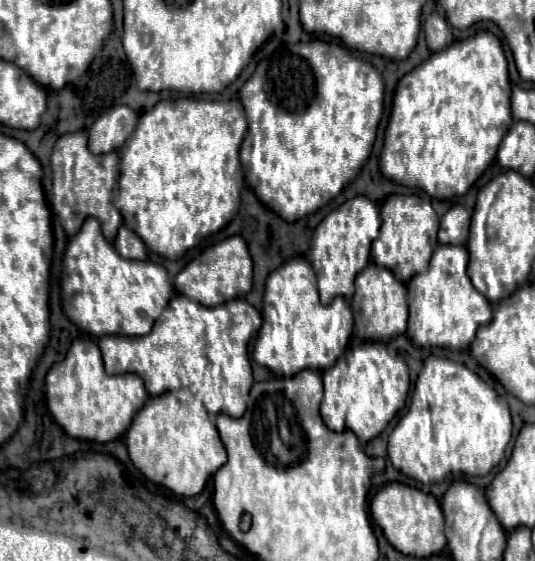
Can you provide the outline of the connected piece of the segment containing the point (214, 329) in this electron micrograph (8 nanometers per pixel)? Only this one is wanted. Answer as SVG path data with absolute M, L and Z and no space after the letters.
M176 295L148 335L104 335L100 339L100 351L110 375L136 373L144 379L148 401L166 391L186 387L210 415L226 413L230 417L242 417L248 391L254 383L248 348L260 325L262 315L242 297L206 307L184 295Z

